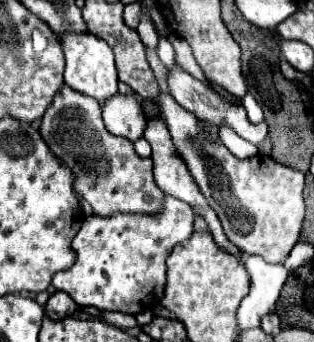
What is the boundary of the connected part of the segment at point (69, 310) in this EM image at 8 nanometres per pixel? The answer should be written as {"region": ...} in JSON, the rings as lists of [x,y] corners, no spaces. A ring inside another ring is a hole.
{"region":[[[55,292],[45,304],[45,314],[53,320],[63,320],[63,318],[75,314],[77,310],[79,310],[79,306],[71,300],[71,296],[67,296],[63,292]]]}

